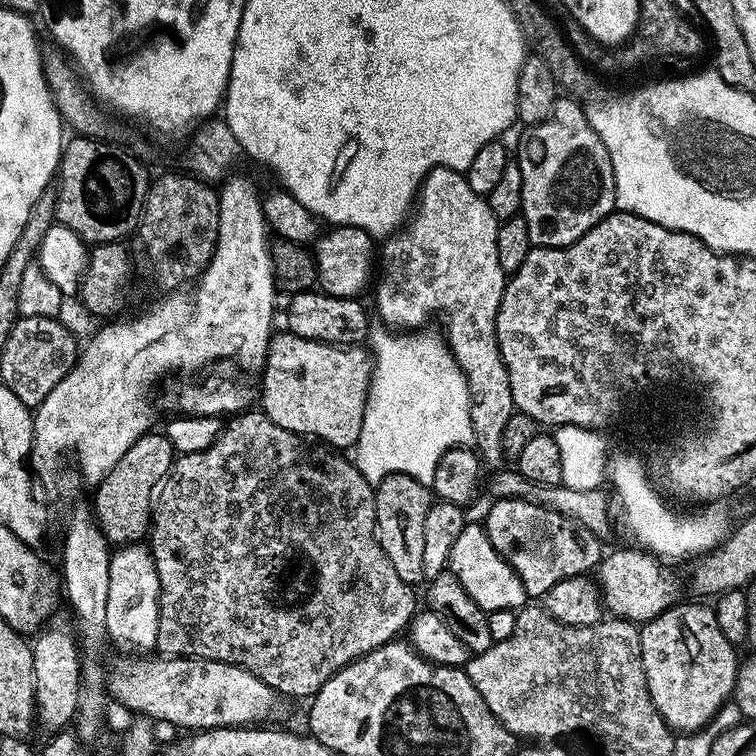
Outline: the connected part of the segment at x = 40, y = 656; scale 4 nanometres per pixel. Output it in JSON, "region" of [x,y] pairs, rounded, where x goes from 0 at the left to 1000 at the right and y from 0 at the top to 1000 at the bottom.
{"region":[[[93,835],[63,836],[52,840],[42,852],[45,897],[48,898],[48,951],[52,962],[65,963],[69,971],[95,958],[102,946],[103,921],[107,899],[107,858],[103,847]]]}

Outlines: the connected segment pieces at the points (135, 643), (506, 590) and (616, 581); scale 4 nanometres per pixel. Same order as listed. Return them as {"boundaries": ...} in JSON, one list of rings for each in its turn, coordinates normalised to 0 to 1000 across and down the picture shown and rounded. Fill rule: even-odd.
{"boundaries":[[[[189,718],[165,720],[147,731],[144,743],[144,786],[140,792],[142,845],[156,856],[165,857],[169,865],[196,865],[206,856],[209,825],[212,823],[212,771],[206,758],[206,745],[200,729]]],[[[615,692],[611,706],[606,706],[601,722],[595,722],[591,755],[598,757],[601,765],[606,765],[606,770],[611,770],[616,786],[622,786],[622,791],[627,791],[627,796],[632,796],[632,802],[638,802],[640,810],[648,811],[653,807],[683,810],[700,798],[701,790],[690,775],[685,759],[680,759],[680,754],[667,742],[664,733],[653,728],[639,692]]],[[[843,724],[820,725],[798,737],[791,747],[792,783],[798,803],[811,816],[833,820],[843,828],[851,828],[870,812],[889,803],[889,762],[882,750],[866,735],[845,728]],[[884,755],[884,757],[882,757]],[[810,808],[810,810],[807,810]]]]}

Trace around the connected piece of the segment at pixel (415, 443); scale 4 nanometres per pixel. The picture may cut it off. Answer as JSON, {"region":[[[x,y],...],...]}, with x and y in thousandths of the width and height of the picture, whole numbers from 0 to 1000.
{"region":[[[493,433],[489,439],[492,504],[487,508],[487,530],[468,594],[468,612],[479,632],[495,643],[504,640],[517,624],[530,624],[570,642],[585,601],[597,593],[618,589],[626,581],[619,504],[610,499],[606,479],[598,472],[583,440],[581,444],[567,437],[540,437],[525,442],[512,433],[501,433]]]}

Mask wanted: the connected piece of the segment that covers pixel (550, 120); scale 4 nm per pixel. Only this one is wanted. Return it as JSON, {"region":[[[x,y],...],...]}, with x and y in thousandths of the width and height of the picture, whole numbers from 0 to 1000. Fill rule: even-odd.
{"region":[[[758,130],[737,131],[733,146],[716,164],[697,171],[688,190],[685,216],[690,225],[690,272],[688,279],[701,304],[701,320],[710,328],[747,328],[791,294],[796,294],[815,275],[815,237],[807,204],[780,167],[774,139]]]}

